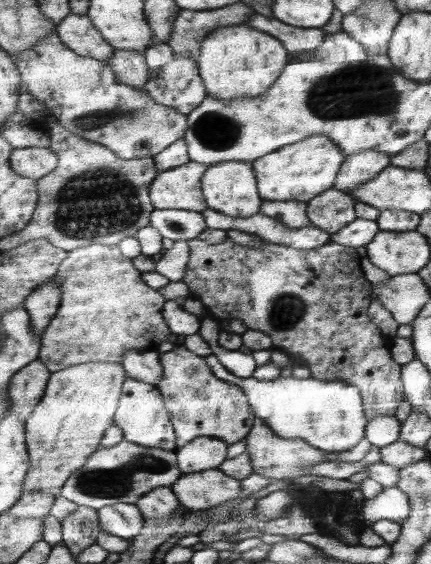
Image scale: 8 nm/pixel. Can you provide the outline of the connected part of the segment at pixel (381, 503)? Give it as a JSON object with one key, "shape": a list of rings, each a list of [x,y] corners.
{"shape":[[[384,486],[384,490],[378,496],[365,502],[362,517],[366,526],[381,519],[396,520],[404,524],[411,513],[410,496],[400,486]]]}

